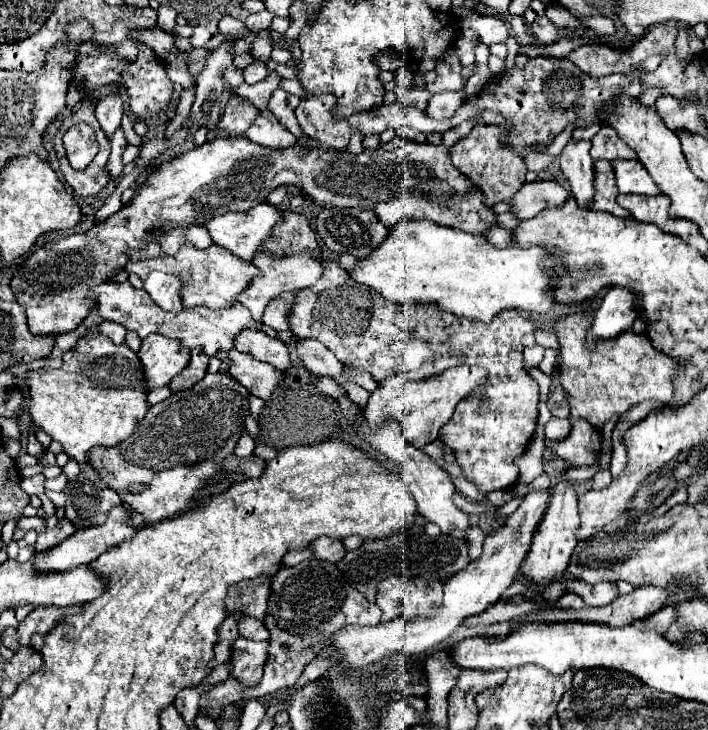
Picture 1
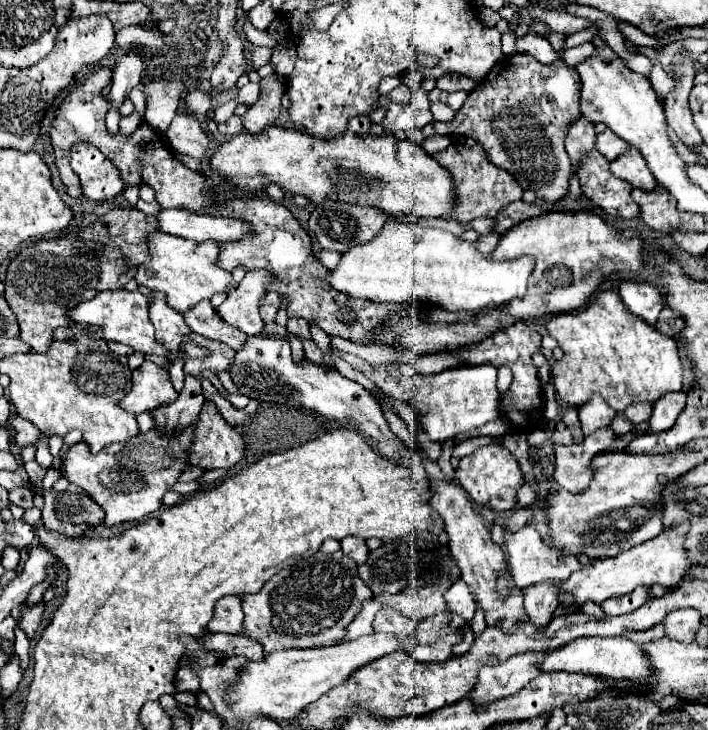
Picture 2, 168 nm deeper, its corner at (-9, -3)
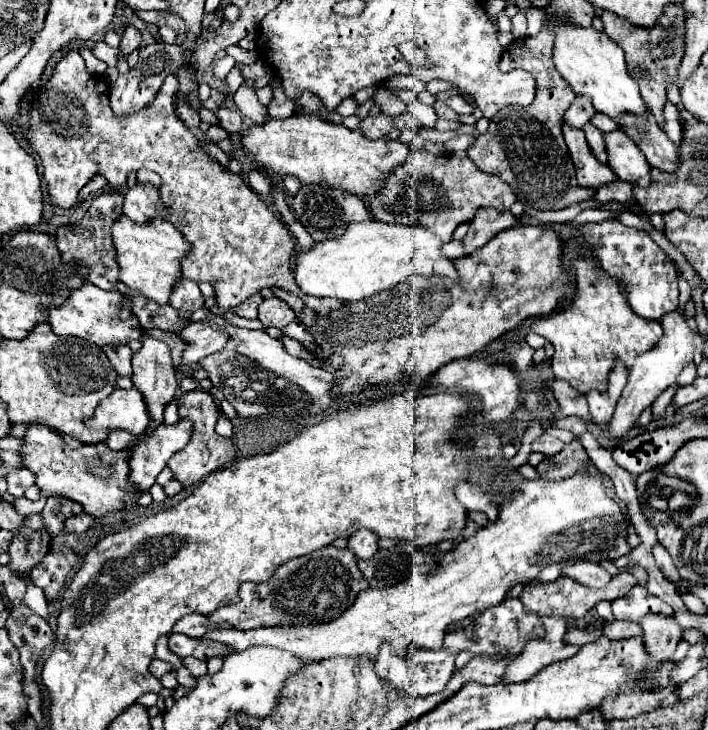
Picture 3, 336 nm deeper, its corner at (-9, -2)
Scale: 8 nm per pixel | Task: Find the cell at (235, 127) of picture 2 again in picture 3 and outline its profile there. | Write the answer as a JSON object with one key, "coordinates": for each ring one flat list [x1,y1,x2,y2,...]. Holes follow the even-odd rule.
{"coordinates":[[211,126,199,142,201,142,201,144,217,144,219,140,223,140,223,138,227,138,227,136,229,136,229,132,223,130,221,126]]}

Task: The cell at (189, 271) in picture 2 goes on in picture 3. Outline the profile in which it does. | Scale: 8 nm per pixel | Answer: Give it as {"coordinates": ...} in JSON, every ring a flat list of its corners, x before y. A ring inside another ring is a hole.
{"coordinates":[[119,216,117,222,111,226,111,236,115,246,115,260,119,264,119,280,133,292,143,294,157,304,167,304,175,282,181,278,179,260,191,248,187,246,179,230,175,230,161,218,153,218,147,224,137,224,129,218]]}

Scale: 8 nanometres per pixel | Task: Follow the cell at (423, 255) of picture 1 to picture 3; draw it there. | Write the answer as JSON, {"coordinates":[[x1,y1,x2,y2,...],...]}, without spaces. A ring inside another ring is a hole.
{"coordinates":[[367,220,347,226,339,238,315,242,311,250,297,250,295,254,295,282,309,296,327,296,341,302,355,302,379,294,409,276,449,276,457,280,453,262,441,254,441,238,421,226,399,226]]}

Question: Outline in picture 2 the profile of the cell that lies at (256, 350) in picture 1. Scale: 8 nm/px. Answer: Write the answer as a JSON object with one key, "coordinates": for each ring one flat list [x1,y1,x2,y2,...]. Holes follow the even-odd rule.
{"coordinates":[[203,301,203,303,199,303,199,307,193,307,191,311,187,311,185,319,195,333,199,333,207,339,213,339,213,341,221,341,237,351,243,349,243,345,249,341,247,333,225,323,217,315,217,309,211,305,211,301]]}

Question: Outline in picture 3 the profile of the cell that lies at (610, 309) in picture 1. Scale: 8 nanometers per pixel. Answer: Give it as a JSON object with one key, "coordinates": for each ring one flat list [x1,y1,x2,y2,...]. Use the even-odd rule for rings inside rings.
{"coordinates":[[615,218,599,224,583,224,579,232,581,238,591,246,593,254,599,258,601,268,607,274,615,276,623,286,627,286,629,304,639,316,659,320,663,314,677,310,679,304,677,266,645,232,629,228]]}

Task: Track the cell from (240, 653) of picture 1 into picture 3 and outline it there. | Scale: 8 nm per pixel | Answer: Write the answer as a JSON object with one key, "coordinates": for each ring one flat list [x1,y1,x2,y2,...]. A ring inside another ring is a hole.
{"coordinates":[[161,636,161,638,157,640,157,652,155,652,155,658,165,660,165,662,173,664,175,668,181,668,181,666,183,666,183,664,181,664,181,658,169,652,169,646,167,646,167,636]]}

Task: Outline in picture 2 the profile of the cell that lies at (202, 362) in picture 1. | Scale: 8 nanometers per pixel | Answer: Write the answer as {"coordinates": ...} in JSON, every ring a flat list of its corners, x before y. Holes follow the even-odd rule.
{"coordinates":[[185,375,185,385,177,401,163,405,155,411,155,429,175,431,175,427,185,427,187,423,195,423,203,403,205,395,201,389,201,381,193,375]]}

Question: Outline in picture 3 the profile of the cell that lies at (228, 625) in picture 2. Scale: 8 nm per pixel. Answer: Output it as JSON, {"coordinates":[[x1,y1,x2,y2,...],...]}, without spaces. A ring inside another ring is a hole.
{"coordinates":[[191,614,191,616,185,616,183,620,179,620,173,626,173,632,179,632,179,634,191,636,191,638,201,638,209,628,213,628,213,624,209,622,207,616,203,616,203,614]]}

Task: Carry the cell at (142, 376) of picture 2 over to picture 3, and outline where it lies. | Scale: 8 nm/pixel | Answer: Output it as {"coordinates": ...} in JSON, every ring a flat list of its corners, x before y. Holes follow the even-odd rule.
{"coordinates":[[115,388,105,400,99,402,95,414,87,418,87,426,93,430,125,430,133,436,143,434,147,428,147,408,139,390]]}

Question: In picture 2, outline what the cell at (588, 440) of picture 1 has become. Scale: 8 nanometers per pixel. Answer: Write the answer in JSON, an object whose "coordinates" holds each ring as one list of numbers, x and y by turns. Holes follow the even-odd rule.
{"coordinates":[[595,397,591,403,579,407,579,421,583,427,583,433,591,433,601,427,609,427,609,423,615,419,615,411,599,397]]}

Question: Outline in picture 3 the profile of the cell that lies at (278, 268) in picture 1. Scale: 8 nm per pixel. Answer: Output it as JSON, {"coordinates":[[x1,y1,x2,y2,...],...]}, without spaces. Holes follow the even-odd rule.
{"coordinates":[[217,314,217,316,201,320,201,322,191,322,181,332,177,332,177,336,187,344,185,350,183,350,181,366,197,364,201,358,219,352,227,344,227,336,221,330,211,328,209,322,219,324,219,326,227,326,225,316]]}

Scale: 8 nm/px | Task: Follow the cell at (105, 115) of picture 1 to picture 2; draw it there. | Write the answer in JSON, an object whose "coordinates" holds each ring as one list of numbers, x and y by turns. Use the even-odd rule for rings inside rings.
{"coordinates":[[129,53,117,59,117,65,113,69,113,85,109,95,111,109,119,111,125,99,129,99,131,91,141,83,143,77,143,61,139,53]]}

